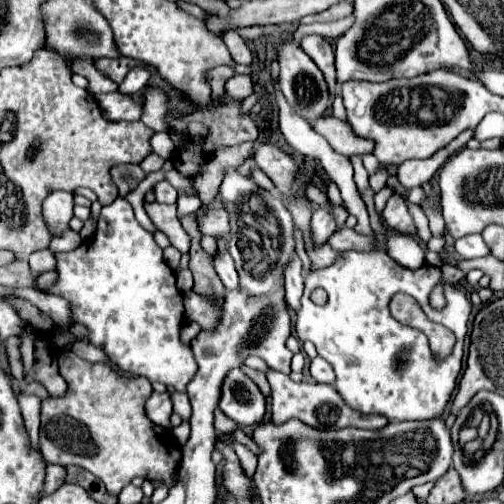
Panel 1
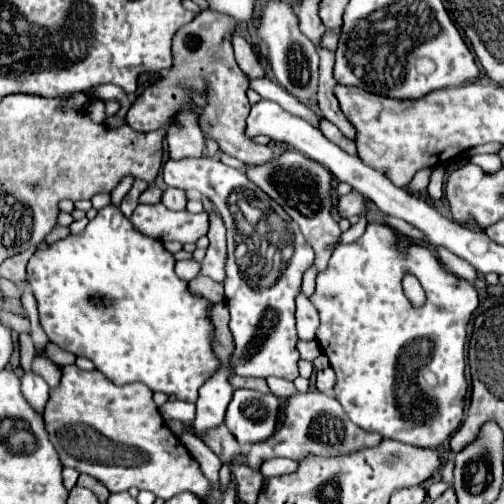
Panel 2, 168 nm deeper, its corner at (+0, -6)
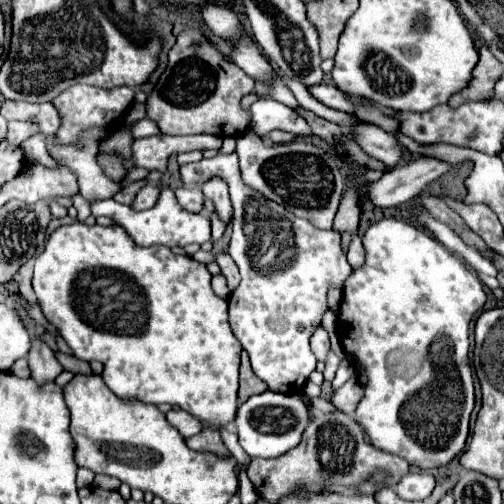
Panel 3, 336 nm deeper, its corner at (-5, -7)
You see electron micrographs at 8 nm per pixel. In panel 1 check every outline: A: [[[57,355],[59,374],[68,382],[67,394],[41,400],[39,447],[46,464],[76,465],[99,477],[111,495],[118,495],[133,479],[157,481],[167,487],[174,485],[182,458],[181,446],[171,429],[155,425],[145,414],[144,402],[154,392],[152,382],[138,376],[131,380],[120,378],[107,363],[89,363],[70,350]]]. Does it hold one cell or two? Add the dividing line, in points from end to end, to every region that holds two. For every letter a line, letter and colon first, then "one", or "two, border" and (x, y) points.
A: one

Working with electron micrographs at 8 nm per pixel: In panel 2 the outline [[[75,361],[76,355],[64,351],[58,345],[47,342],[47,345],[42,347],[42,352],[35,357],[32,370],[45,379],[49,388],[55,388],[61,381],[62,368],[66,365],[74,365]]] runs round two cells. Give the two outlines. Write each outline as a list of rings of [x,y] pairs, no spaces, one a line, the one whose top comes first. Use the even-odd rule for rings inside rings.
[[[47,342],[47,345],[42,347],[42,353],[49,361],[55,363],[57,367],[63,368],[66,367],[66,365],[74,365],[76,361],[76,355],[64,351],[64,349],[61,349],[58,345],[50,342]]]
[[[39,352],[38,357],[35,357],[32,370],[45,379],[45,382],[49,384],[49,388],[57,387],[61,381],[62,367],[57,367],[42,352]]]

